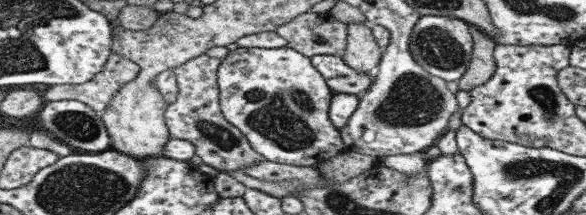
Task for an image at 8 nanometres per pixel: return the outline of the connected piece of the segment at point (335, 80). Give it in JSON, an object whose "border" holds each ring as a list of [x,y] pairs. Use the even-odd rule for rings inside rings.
{"border":[[[316,55],[311,57],[311,64],[324,77],[334,94],[355,94],[360,98],[375,79],[375,72],[370,74],[356,73],[338,55]]]}

